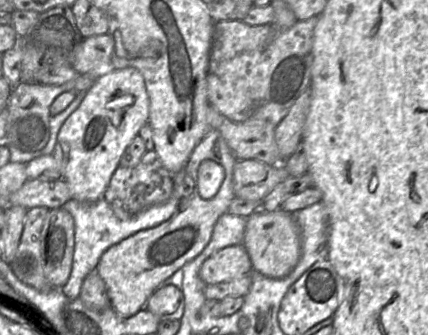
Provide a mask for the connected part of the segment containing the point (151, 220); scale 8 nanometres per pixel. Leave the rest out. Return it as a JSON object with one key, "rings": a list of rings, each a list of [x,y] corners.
{"rings":[[[185,168],[172,176],[173,193],[166,202],[153,205],[127,220],[119,219],[104,198],[96,202],[81,202],[71,199],[62,206],[73,216],[75,228],[72,270],[67,283],[62,287],[62,292],[69,300],[79,298],[85,278],[90,272],[96,270],[101,256],[107,249],[139,231],[156,227],[175,215],[182,198],[184,177]]]}

